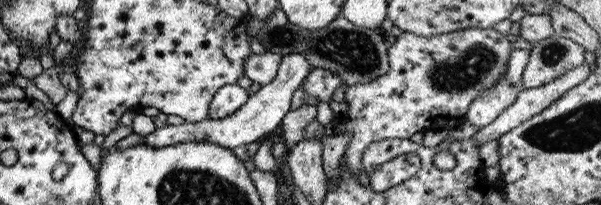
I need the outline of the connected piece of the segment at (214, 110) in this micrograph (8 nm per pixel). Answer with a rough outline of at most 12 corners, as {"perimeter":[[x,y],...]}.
{"perimeter":[[238,84],[222,86],[209,104],[209,119],[221,120],[247,104]]}

